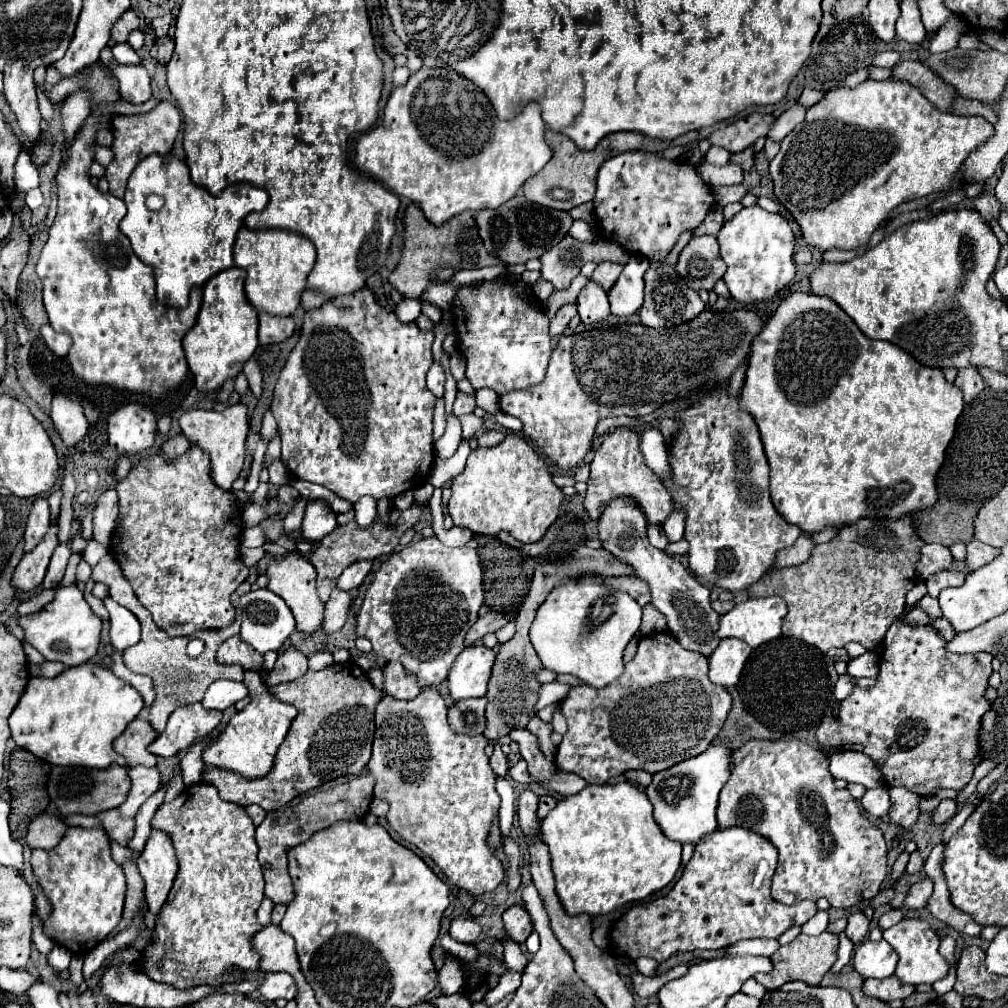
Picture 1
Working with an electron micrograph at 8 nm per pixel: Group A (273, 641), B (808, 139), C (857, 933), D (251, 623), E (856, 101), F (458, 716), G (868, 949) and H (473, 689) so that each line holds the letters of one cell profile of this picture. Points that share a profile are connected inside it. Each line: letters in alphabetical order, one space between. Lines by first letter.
A D
B E
C
F
G
H

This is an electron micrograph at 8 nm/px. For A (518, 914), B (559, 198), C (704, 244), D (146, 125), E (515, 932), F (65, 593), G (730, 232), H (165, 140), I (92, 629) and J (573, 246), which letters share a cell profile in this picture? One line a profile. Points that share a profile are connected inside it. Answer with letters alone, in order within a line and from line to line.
A E
B
C
D H
F I
G
J

